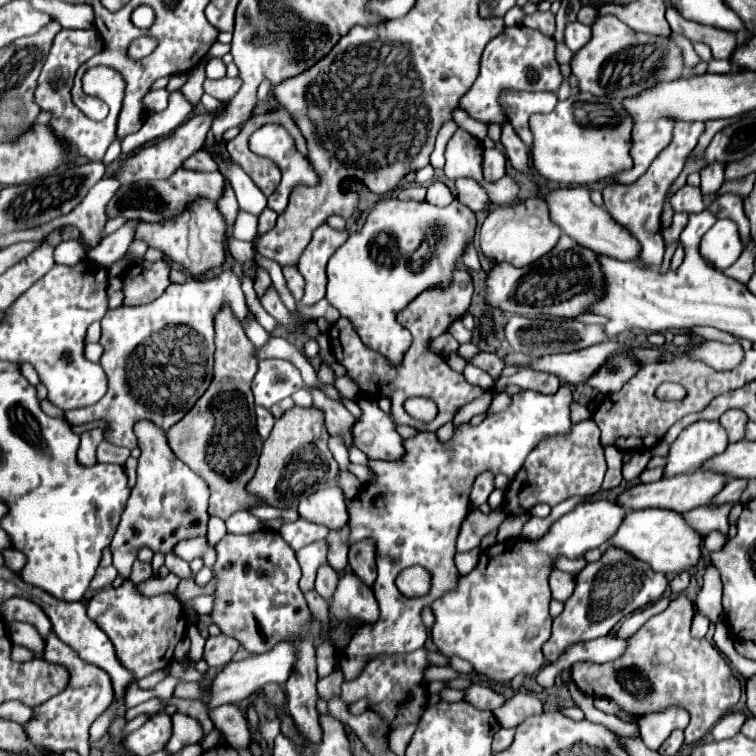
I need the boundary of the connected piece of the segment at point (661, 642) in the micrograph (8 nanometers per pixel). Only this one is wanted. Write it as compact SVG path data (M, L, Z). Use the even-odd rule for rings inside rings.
M682 594L676 596L664 612L652 616L630 638L630 650L620 660L608 664L576 662L572 666L572 680L590 696L612 698L634 716L662 712L668 706L684 708L690 714L688 728L684 730L686 744L696 744L720 718L732 712L742 688L718 648L706 638L696 640L690 636L692 618L692 602Z

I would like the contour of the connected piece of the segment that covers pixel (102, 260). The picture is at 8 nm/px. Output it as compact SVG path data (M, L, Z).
M140 218L128 220L120 230L116 230L106 240L102 240L100 246L96 246L94 250L90 250L88 258L94 260L96 264L104 266L104 268L108 268L116 260L120 260L128 252L130 244L134 242L134 232L136 232L136 224L138 222L140 222Z

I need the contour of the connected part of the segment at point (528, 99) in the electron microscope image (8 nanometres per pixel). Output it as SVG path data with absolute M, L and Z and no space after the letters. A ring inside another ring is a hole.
M512 92L512 96L504 96L504 108L508 108L510 124L528 148L532 146L532 132L528 128L530 116L548 114L556 104L558 98L552 92Z

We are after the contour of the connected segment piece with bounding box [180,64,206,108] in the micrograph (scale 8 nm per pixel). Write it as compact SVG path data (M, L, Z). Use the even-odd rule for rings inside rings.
M198 64L194 70L192 70L192 76L190 76L190 80L180 88L180 92L184 94L184 98L196 108L198 106L198 102L200 102L200 98L202 98L202 82L204 82L204 64Z

